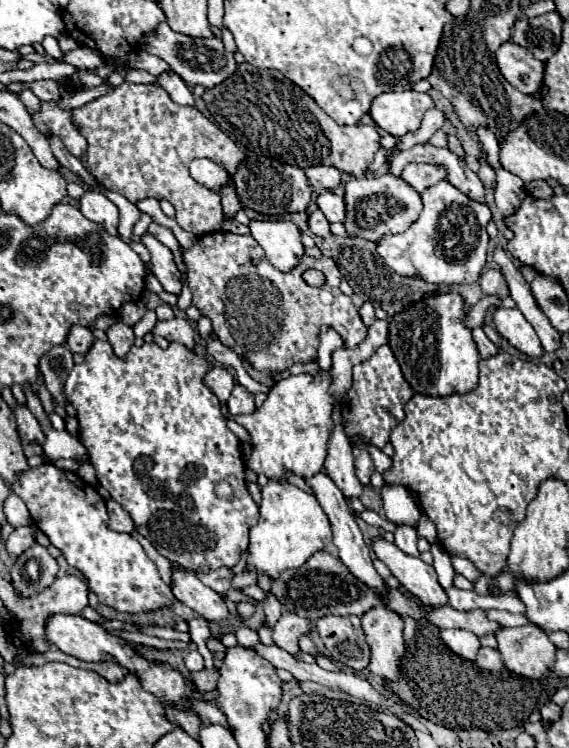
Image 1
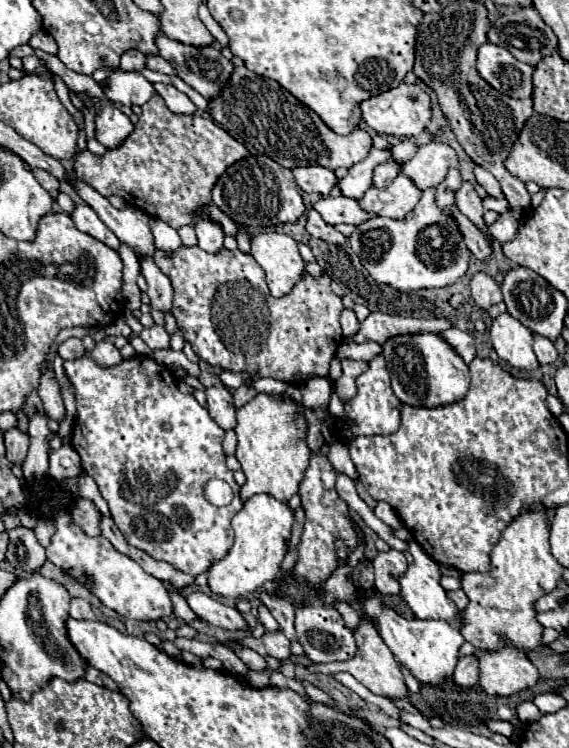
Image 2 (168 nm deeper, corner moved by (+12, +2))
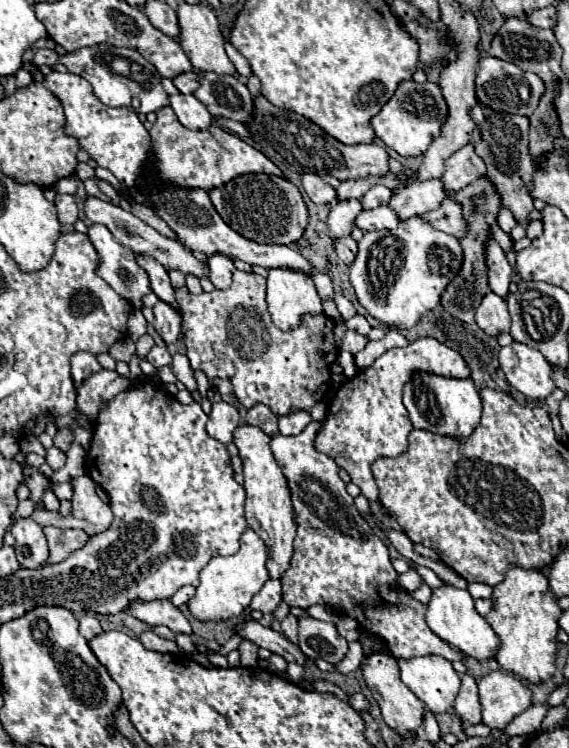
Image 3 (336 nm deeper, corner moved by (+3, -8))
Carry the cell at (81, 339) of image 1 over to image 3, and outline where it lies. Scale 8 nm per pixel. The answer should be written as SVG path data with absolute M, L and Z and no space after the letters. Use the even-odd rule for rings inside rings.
M77 352L71 358L71 374L73 374L75 384L81 384L85 378L89 378L91 374L95 374L97 370L101 370L101 364L89 352Z

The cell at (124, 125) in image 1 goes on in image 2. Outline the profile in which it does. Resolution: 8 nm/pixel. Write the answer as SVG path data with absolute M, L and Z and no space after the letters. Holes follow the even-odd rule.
M154 94L142 106L138 124L120 146L108 148L104 156L96 156L88 148L78 152L74 156L74 172L76 176L80 176L80 180L92 184L92 188L96 188L102 196L106 198L122 196L128 204L144 210L150 216L158 216L168 226L178 230L184 224L192 224L198 218L200 210L212 202L210 192L216 180L220 178L220 174L230 164L234 164L236 160L242 160L244 156L248 156L248 150L240 142L236 142L232 136L228 136L228 132L218 128L212 122L212 118L202 118L196 114L174 114L166 108L164 100L160 100L160 96Z

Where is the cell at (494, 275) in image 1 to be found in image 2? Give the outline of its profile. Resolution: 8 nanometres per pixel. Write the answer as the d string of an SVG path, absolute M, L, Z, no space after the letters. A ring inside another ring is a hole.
M478 272L470 280L470 288L472 288L472 298L474 298L476 306L482 310L488 310L488 306L502 302L500 286L494 282L492 276L488 276L484 272Z

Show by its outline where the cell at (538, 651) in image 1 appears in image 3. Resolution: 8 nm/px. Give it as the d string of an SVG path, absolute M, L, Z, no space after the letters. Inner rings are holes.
M489 672L479 680L483 724L505 728L517 714L531 706L531 692L523 680L509 672Z

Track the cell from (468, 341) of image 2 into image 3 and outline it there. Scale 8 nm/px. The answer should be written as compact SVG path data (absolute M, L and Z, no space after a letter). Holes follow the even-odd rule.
M419 338L407 348L391 348L375 360L375 366L371 364L343 382L329 404L323 426L315 436L315 448L331 456L339 468L345 468L353 484L359 486L361 494L379 506L379 490L371 474L371 464L381 456L395 458L407 450L407 436L413 426L401 396L405 382L415 372L439 374L445 378L469 378L469 368L463 358L435 338Z

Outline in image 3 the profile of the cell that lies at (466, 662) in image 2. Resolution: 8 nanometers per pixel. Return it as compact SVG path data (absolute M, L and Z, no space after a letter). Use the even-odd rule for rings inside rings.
M461 674L461 690L455 698L455 714L465 724L481 722L481 704L477 694L477 682L469 674Z

